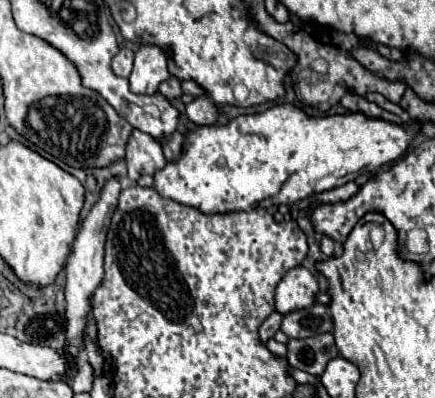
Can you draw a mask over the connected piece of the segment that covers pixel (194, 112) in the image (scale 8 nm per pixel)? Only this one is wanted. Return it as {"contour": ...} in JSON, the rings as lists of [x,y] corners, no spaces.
{"contour":[[[200,95],[196,97],[192,103],[186,105],[186,117],[194,123],[194,125],[212,125],[218,117],[218,109],[216,105],[208,99],[208,95]]]}

